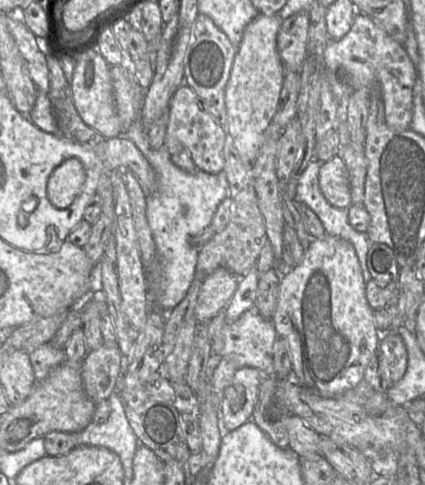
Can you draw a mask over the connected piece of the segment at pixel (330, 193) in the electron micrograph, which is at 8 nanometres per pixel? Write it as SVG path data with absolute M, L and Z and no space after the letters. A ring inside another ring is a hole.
M340 156L325 161L319 169L319 187L334 207L348 209L352 204L347 167Z

